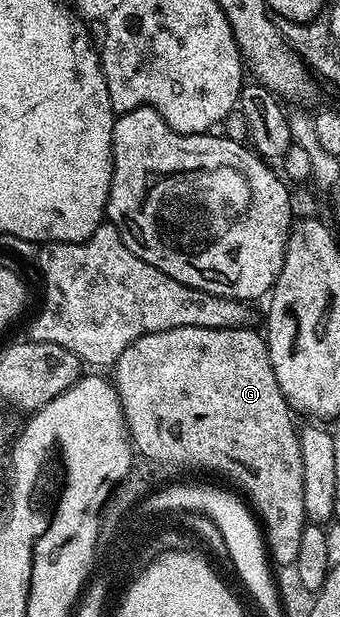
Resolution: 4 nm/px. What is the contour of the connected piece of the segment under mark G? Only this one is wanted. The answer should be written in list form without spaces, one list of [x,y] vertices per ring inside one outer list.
[[[172,327],[168,331],[156,331],[155,333],[149,333],[144,335],[140,339],[136,339],[128,347],[124,347],[124,351],[120,355],[120,359],[114,362],[112,366],[112,372],[114,372],[114,377],[112,376],[112,384],[115,391],[118,393],[118,398],[122,403],[122,410],[126,415],[126,428],[128,430],[128,436],[137,452],[143,457],[147,457],[150,460],[163,460],[165,463],[177,463],[184,471],[190,471],[190,469],[195,469],[198,473],[219,473],[226,482],[231,486],[237,487],[245,496],[248,498],[249,504],[252,506],[253,512],[256,514],[257,520],[260,522],[261,528],[264,530],[264,541],[268,546],[269,556],[272,558],[273,564],[286,565],[285,567],[290,567],[295,564],[297,555],[299,554],[300,539],[301,535],[304,534],[304,529],[308,524],[306,519],[306,512],[304,511],[304,463],[300,463],[300,445],[298,443],[298,431],[299,426],[294,425],[294,420],[296,420],[295,414],[292,412],[290,405],[286,401],[286,396],[280,391],[280,383],[276,383],[276,371],[272,371],[272,363],[270,362],[270,352],[266,346],[265,336],[261,332],[258,333],[254,330],[254,327],[243,327],[241,329],[213,329],[212,327]]]

